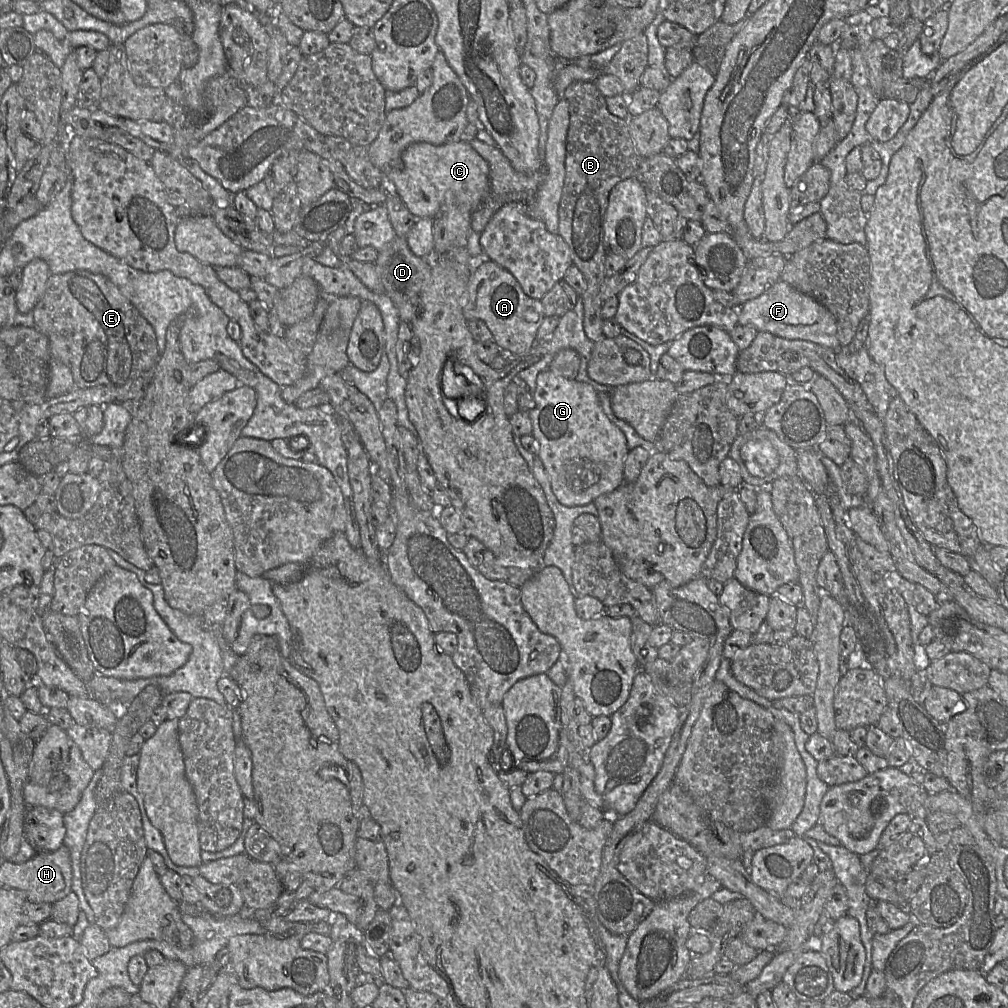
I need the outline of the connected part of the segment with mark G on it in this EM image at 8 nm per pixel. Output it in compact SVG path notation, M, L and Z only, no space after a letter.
M549 368L538 374L532 395L535 405L528 412L533 425L531 435L538 442L538 456L561 504L573 507L593 503L600 495L610 493L624 483L624 460L629 452L626 436L604 413L598 392L590 384L566 379Z

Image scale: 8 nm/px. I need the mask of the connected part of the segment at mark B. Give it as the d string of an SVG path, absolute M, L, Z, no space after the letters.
M573 82L565 89L561 99L566 100L568 103L570 124L567 134L565 179L558 208L558 235L568 245L572 263L582 272L587 283L587 289L582 295L584 306L583 328L586 336L596 343L604 338L602 329L604 319L601 315L604 301L600 299L599 292L601 284L606 278L605 256L607 247L604 240L604 220L609 194L619 182L635 177L635 171L644 157L636 150L629 131L629 121L620 119L609 112L606 97L599 92L594 82Z

